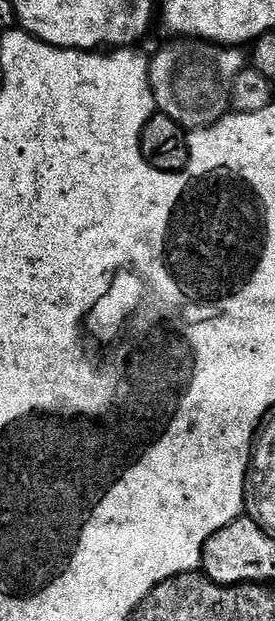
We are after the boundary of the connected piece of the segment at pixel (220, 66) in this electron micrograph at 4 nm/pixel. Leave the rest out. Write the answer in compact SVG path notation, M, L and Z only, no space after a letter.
M176 38L171 41L148 65L152 83L152 96L163 115L174 118L185 130L210 128L229 115L232 89L246 67L243 47L226 44L209 44L206 40Z

